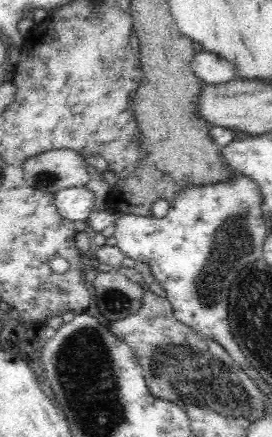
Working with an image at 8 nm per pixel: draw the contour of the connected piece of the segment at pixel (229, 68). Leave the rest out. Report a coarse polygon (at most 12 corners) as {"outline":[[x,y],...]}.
{"outline":[[206,50],[192,69],[212,86],[240,79],[234,65]]}

